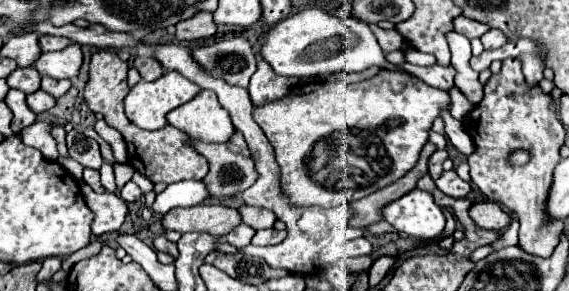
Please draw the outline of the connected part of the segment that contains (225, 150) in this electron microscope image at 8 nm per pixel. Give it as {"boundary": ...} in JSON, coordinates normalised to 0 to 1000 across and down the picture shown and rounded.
{"boundary":[[[418,454],[411,460],[411,474],[401,481],[401,495],[355,495],[355,488],[341,488],[341,509],[348,529],[355,529],[366,550],[366,598],[359,605],[359,632],[366,653],[369,680],[411,680],[422,674],[432,646],[439,646],[450,619],[453,619],[453,591],[446,577],[446,550],[439,536],[439,509],[432,495],[432,481],[425,481],[425,467],[418,467]]]}

